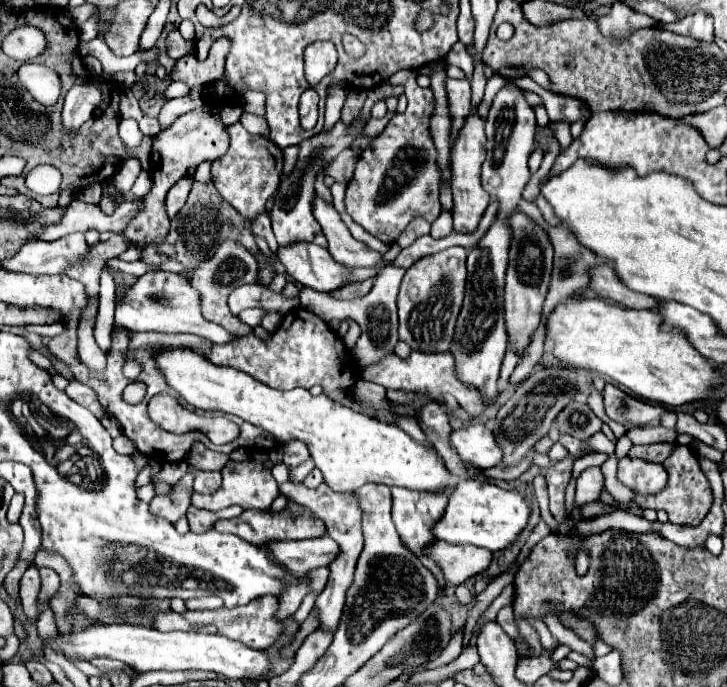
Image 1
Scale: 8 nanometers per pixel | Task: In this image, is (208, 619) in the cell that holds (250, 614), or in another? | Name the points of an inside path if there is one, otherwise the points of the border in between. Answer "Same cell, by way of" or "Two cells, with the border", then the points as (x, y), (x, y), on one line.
Same cell, by way of (229, 615)

